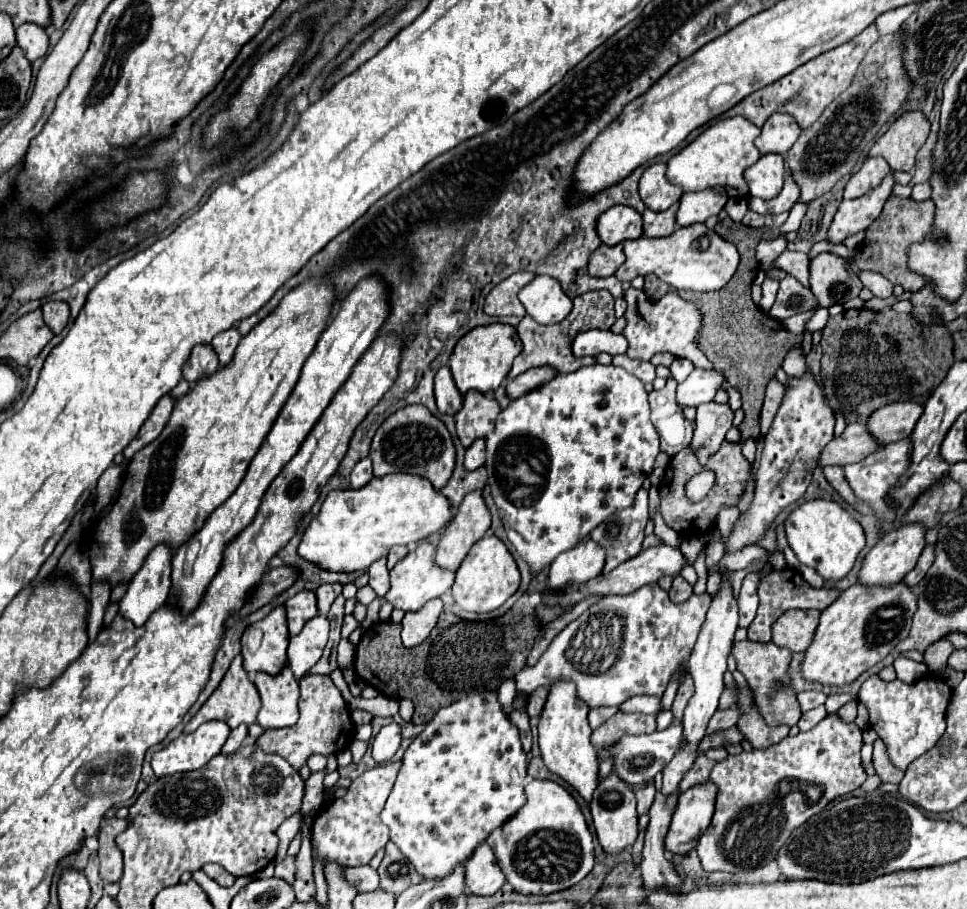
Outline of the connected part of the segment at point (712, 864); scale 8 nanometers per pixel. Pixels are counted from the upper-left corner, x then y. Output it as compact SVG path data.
M826 715L814 729L786 737L768 749L742 751L740 755L728 755L716 763L710 773L710 781L718 785L716 813L706 833L700 835L696 851L704 871L726 871L740 873L772 863L778 851L784 847L788 837L812 815L820 813L834 799L848 795L866 781L866 771L860 761L862 731L856 723L844 723L836 715Z

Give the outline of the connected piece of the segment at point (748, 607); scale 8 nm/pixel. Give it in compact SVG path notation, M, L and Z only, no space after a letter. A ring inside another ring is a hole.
M748 573L748 577L742 583L740 595L738 595L738 609L740 609L740 627L748 627L752 619L756 617L756 607L758 607L758 597L756 597L756 585L758 585L760 573Z

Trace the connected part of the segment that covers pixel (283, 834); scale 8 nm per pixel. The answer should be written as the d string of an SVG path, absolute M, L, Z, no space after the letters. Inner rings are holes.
M294 813L290 815L280 827L278 827L278 837L280 837L280 845L278 845L278 853L276 853L276 863L280 863L286 857L286 849L290 845L290 841L298 835L300 829L300 821L302 821L302 813Z

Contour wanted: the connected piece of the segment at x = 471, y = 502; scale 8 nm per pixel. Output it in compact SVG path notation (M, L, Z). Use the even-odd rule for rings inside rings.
M482 489L468 493L444 529L442 541L438 543L436 563L444 569L456 571L470 547L490 529L490 519Z

